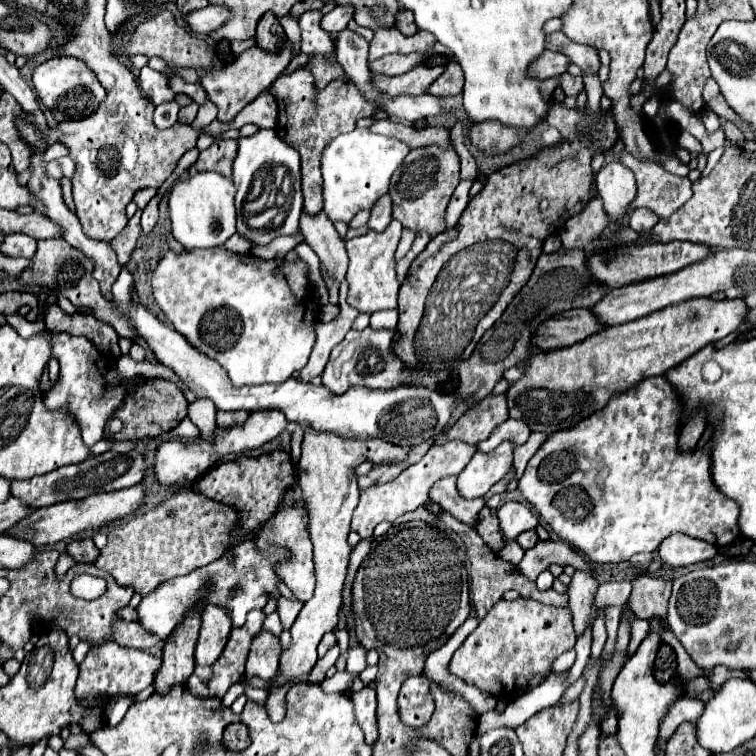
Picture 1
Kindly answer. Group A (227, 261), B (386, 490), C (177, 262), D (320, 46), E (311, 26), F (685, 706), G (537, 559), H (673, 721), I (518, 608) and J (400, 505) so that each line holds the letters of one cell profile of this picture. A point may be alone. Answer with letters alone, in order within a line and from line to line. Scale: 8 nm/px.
A C
B J
D E
F H
G
I

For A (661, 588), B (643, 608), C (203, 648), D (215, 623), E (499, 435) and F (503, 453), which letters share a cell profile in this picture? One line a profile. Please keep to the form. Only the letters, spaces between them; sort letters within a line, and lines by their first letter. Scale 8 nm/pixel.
A B
C D
E
F

